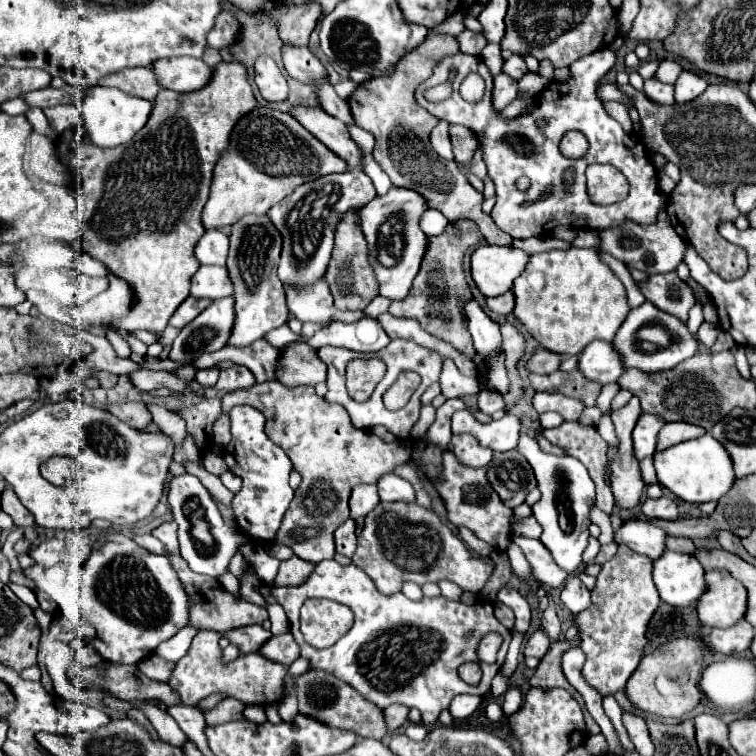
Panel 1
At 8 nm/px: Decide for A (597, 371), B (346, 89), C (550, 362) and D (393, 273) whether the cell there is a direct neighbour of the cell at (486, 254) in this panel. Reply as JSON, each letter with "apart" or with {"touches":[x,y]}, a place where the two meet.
{"A":"apart","B":"apart","C":"apart","D":"apart"}

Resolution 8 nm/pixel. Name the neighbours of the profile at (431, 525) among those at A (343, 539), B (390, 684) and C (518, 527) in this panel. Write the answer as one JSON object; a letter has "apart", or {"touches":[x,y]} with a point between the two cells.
{"A":{"touches":[355,547]},"B":{"touches":[373,582]},"C":"apart"}

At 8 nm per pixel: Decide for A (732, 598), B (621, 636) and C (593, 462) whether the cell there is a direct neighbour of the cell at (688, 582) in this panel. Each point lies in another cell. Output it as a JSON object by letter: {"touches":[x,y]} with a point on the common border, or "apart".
{"A":{"touches":[704,589]},"B":{"touches":[653,582]},"C":"apart"}

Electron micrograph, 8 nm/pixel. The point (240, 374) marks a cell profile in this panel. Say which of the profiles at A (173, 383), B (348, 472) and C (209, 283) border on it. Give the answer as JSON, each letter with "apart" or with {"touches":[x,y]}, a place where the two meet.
{"A":"apart","B":{"touches":[240,389]},"C":"apart"}

